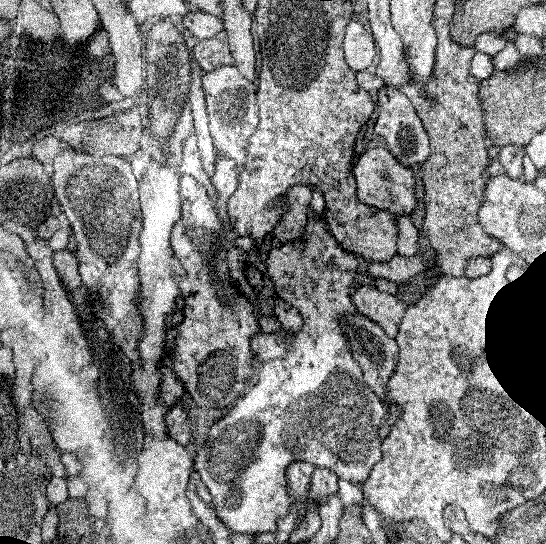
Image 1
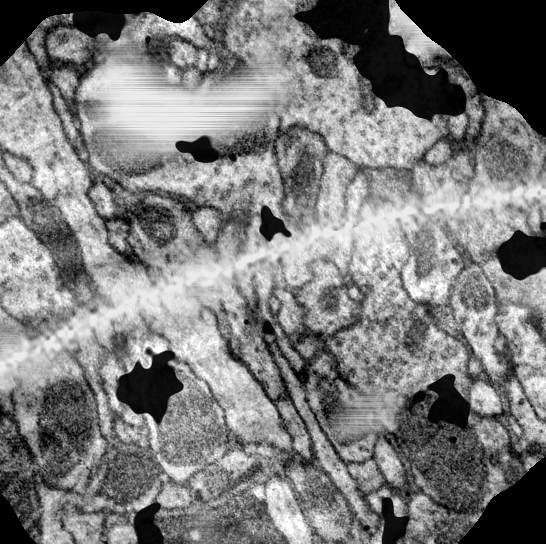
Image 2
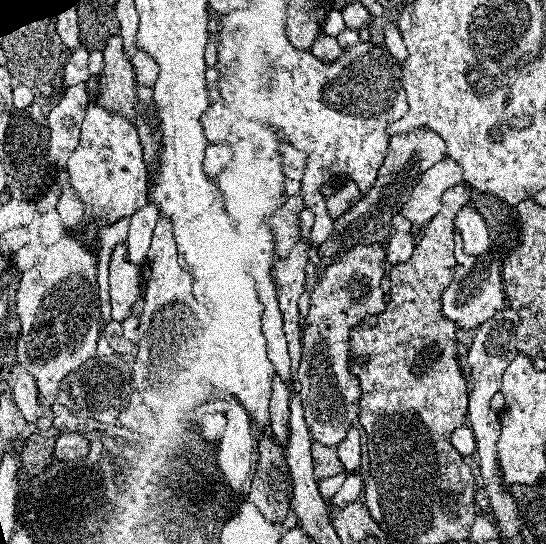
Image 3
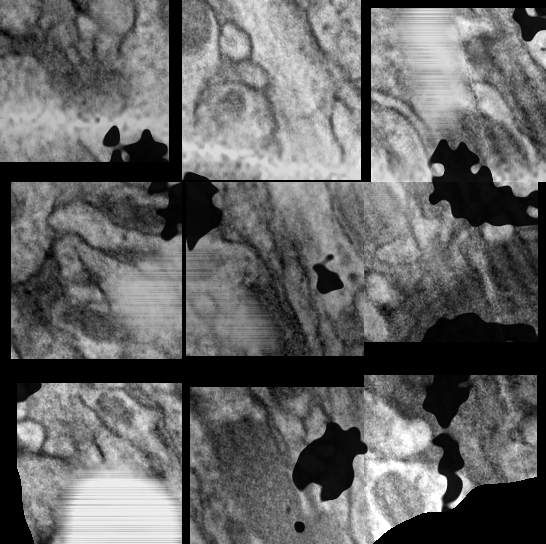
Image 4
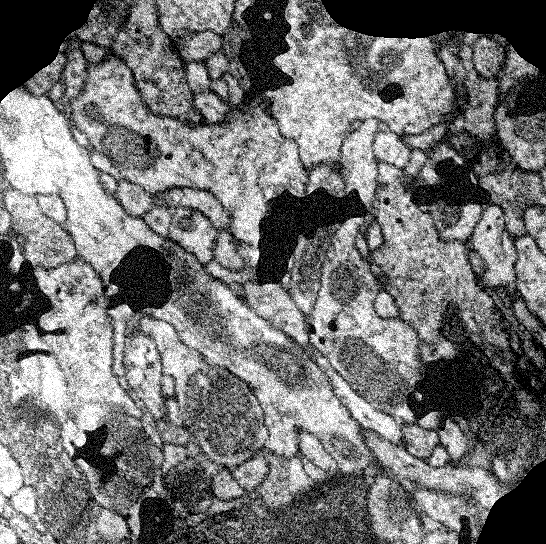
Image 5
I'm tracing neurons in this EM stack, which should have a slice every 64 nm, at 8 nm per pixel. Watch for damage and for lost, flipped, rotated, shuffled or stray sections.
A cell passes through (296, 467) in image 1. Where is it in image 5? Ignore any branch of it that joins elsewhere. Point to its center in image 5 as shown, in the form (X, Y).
(214, 110)

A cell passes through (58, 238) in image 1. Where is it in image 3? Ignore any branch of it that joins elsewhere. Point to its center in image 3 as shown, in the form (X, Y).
(129, 328)

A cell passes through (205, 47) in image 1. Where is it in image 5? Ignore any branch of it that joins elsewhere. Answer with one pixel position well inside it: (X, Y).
(419, 442)

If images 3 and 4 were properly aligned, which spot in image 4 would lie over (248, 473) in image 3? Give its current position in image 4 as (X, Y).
(372, 386)

